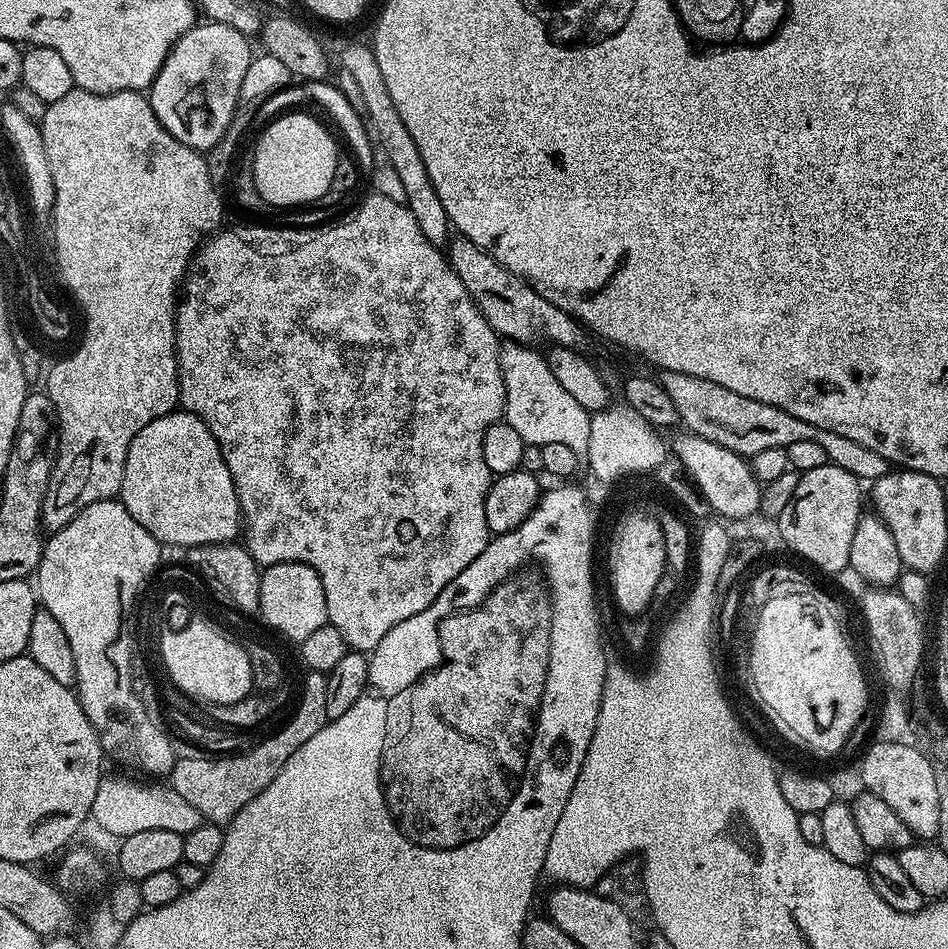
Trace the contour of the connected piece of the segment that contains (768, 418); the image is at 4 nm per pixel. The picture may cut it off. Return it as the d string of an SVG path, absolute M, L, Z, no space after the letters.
M661 371L658 379L674 406L677 421L681 425L684 423L687 431L710 442L718 442L718 446L726 446L726 450L734 450L745 458L762 454L762 450L789 448L794 442L818 442L818 446L826 450L831 463L842 466L842 470L850 470L850 474L862 482L877 480L890 471L888 460L875 450L869 450L842 434L810 426L810 422L802 422L802 418L794 418L794 414L786 414L786 410L778 406L734 394L734 390L718 386L718 382L706 382L706 378L694 378L694 374L666 371Z

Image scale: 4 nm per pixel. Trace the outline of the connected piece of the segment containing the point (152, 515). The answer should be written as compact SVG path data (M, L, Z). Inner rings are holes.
M177 410L162 418L154 418L150 426L142 426L142 430L138 430L126 454L118 499L126 506L126 510L130 510L138 526L146 526L148 533L162 546L168 547L169 544L177 550L207 544L230 544L242 532L240 503L234 478L230 478L222 450L214 434L210 434L210 426L206 426L206 422L202 422L202 418L193 412Z

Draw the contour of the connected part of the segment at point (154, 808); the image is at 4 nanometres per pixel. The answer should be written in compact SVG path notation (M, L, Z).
M120 776L101 777L98 791L94 794L90 818L100 827L124 839L145 830L169 830L180 835L196 830L206 821L188 800L180 796L171 786L154 786L152 782L142 784Z

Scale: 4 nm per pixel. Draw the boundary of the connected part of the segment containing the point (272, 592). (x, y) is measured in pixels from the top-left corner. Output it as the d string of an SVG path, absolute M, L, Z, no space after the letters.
M269 564L260 573L260 611L262 618L280 636L301 642L328 624L326 594L314 570L305 564Z

